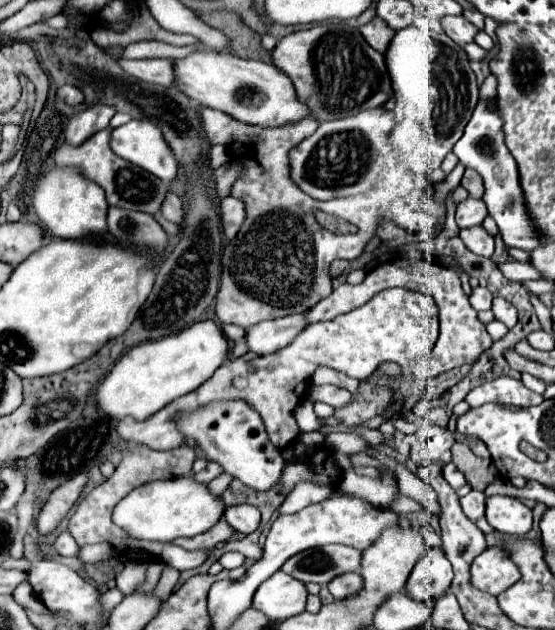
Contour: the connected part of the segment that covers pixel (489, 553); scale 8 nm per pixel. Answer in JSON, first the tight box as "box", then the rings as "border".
{"box":[472,548,518,596],"border":[[[486,548],[472,564],[472,584],[488,594],[498,596],[506,588],[518,582],[518,566],[510,560],[510,554],[502,548]]]}

